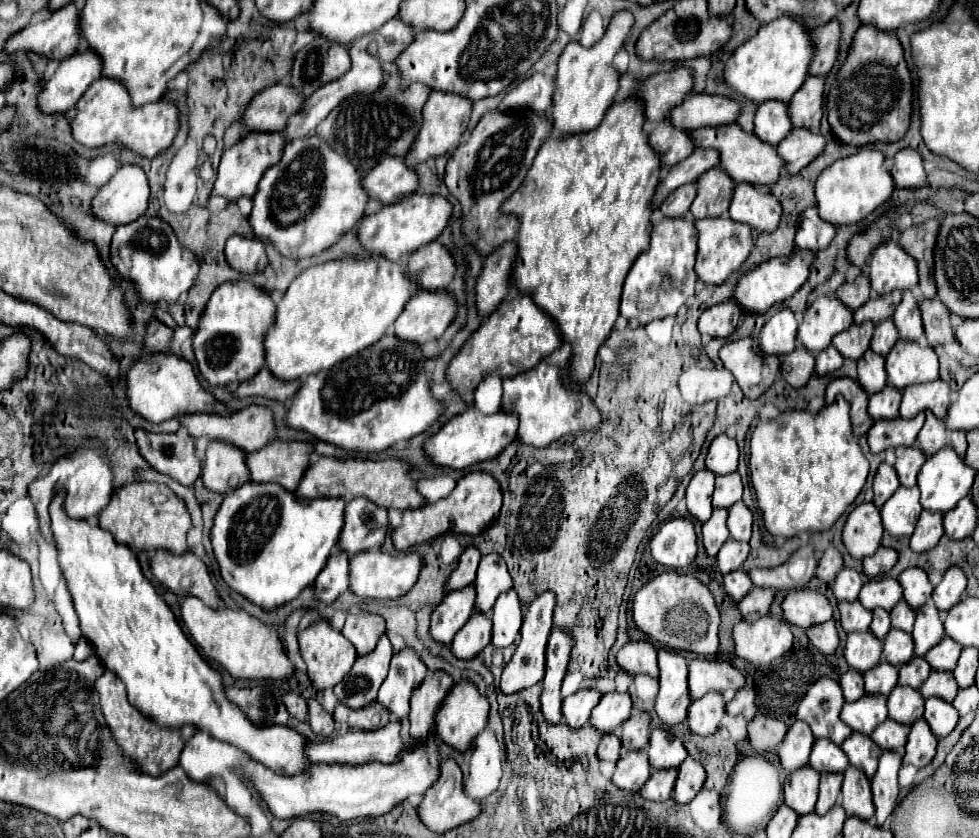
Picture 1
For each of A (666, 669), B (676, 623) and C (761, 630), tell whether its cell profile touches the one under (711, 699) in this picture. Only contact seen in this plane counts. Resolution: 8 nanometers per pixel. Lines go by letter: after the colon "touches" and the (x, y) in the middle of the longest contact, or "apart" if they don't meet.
A: touches (687, 710)
B: apart
C: apart

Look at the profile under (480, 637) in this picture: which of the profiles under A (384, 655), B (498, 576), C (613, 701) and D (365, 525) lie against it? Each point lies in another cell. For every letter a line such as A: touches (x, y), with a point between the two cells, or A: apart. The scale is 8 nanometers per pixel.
A: apart
B: touches (480, 614)
C: apart
D: apart

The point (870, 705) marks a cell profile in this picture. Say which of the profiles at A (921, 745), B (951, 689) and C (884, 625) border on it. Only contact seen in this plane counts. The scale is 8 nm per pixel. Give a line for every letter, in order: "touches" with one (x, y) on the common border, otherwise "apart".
A: apart
B: apart
C: apart

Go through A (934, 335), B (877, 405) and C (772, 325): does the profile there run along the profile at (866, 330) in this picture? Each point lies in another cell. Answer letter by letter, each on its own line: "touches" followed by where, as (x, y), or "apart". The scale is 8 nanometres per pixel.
A: apart
B: apart
C: apart

